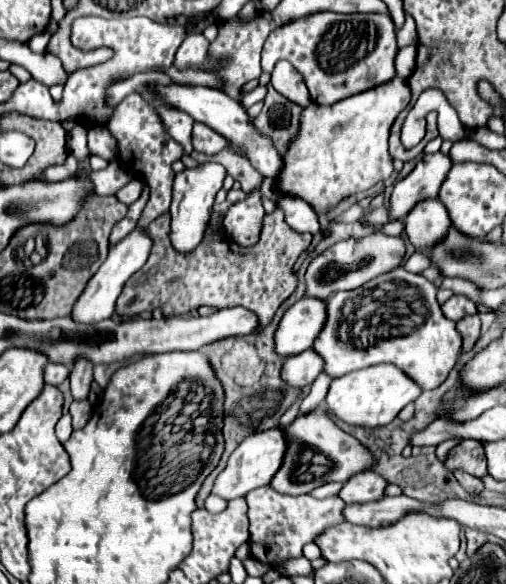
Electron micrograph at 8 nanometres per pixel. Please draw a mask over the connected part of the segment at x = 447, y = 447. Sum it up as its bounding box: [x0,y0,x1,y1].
[436,438,462,462]

